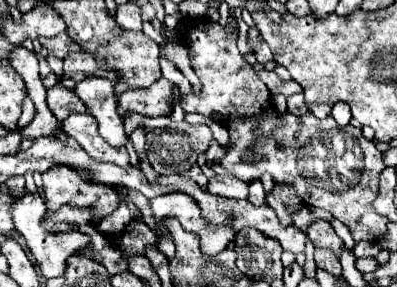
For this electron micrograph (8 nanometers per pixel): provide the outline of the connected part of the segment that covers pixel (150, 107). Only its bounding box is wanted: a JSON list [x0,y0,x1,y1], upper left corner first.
[117,78,173,118]

